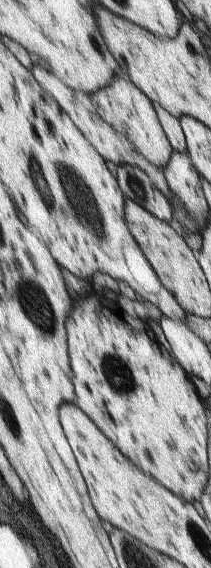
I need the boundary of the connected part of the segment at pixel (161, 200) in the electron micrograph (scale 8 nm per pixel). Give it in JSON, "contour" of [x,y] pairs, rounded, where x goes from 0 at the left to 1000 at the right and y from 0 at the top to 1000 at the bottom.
{"contour":[[[588,287],[555,290],[550,317],[588,347],[678,363],[763,389],[825,391],[801,352],[649,292]]]}

